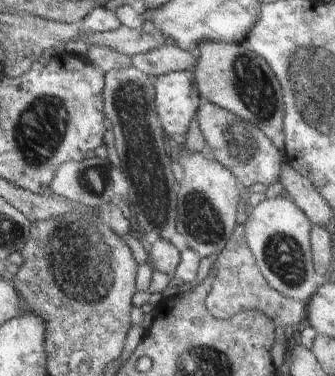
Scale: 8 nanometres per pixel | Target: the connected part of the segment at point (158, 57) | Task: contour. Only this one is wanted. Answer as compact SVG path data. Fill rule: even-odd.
M170 40L145 53L131 56L133 66L147 74L153 81L156 76L161 74L176 71L190 71L192 73L196 61L196 53L185 51Z

